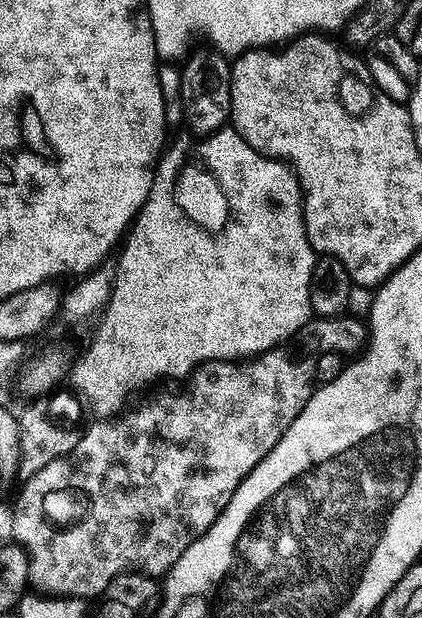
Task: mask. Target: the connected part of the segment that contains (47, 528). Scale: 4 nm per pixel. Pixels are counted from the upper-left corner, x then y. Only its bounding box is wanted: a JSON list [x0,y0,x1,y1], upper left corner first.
[17,316,368,600]

